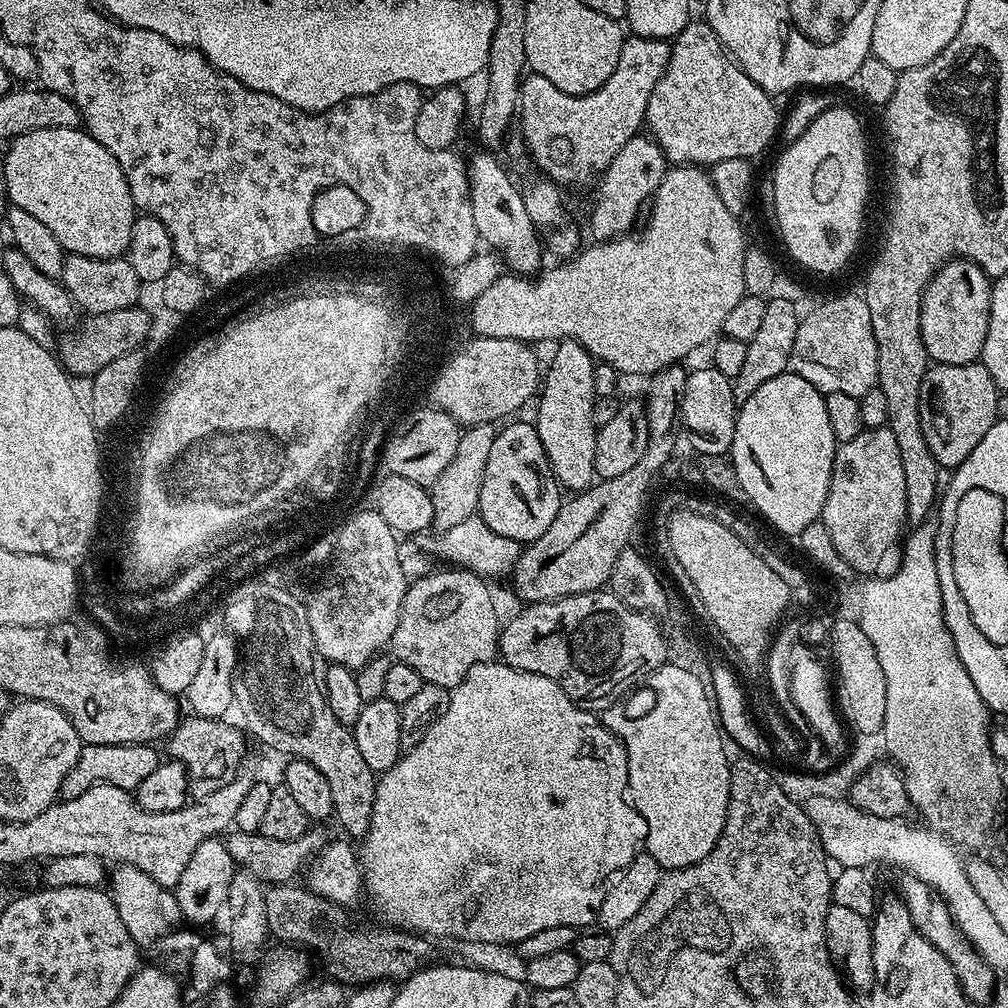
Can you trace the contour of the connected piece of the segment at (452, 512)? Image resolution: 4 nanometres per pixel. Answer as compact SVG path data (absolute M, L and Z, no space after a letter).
M495 423L473 424L461 431L450 466L446 466L442 474L438 474L438 482L434 482L430 489L434 506L432 522L437 533L449 530L458 522L477 515L482 494L482 478L486 474L486 462L490 459L490 449L494 446L497 431Z

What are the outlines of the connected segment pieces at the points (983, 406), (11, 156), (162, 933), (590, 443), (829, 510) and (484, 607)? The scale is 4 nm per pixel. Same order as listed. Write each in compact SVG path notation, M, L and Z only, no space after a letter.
M983 362L974 364L936 364L929 367L924 375L924 381L920 384L920 425L924 427L926 446L937 465L954 470L968 457L970 450L982 442L986 430L995 424L998 419L996 403L1002 399L1001 393L996 387L994 378L990 378L990 370L986 370Z
M51 128L50 130L34 130L30 134L22 134L11 141L7 148L8 157L4 160L2 175L6 178L6 190L11 207L26 210L26 214L34 214L34 218L38 218L38 222L42 222L42 226L46 226L46 230L50 230L50 234L54 234L54 238L58 238L65 253L93 256L94 258L120 258L127 253L130 246L130 230L136 221L138 209L132 200L130 186L126 182L126 174L122 174L122 166L118 166L114 154L110 154L110 150L106 150L106 146L99 144L97 140L88 135L87 131L80 128Z
M129 864L115 865L108 876L108 888L115 902L119 917L126 925L127 932L134 938L137 947L150 948L160 941L160 952L164 956L163 963L173 973L185 973L189 969L193 941L186 933L172 932L172 928L179 922L180 907L175 893L171 889L161 888L148 874Z
M561 340L555 348L552 365L549 368L547 365L542 376L542 387L538 392L540 405L536 408L534 423L538 430L538 438L542 438L542 450L546 450L546 458L550 458L550 466L561 489L573 488L571 491L579 494L592 487L596 476L596 364L593 356L576 340Z
M887 426L865 428L858 438L839 445L822 522L853 573L861 572L864 578L893 576L900 568L907 519L906 473L902 470L898 441L891 430Z
M457 566L444 569L445 572L432 570L415 577L407 585L390 648L396 651L395 659L399 663L418 670L425 684L437 684L451 690L463 682L475 664L486 664L497 659L502 620L496 617L496 604L492 601L492 592L488 589L489 581L485 577Z

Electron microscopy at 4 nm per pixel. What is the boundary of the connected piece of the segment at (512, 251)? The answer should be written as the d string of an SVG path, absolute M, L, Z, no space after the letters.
M476 152L466 164L468 170L468 192L472 195L472 209L474 210L474 226L476 235L481 241L484 240L489 249L495 250L502 257L503 263L508 264L513 273L535 277L541 271L540 265L540 240L538 229L534 222L530 220L530 215L526 214L525 203L522 200L517 181L512 181L512 176L500 165L500 160L496 156L491 156L488 152Z

